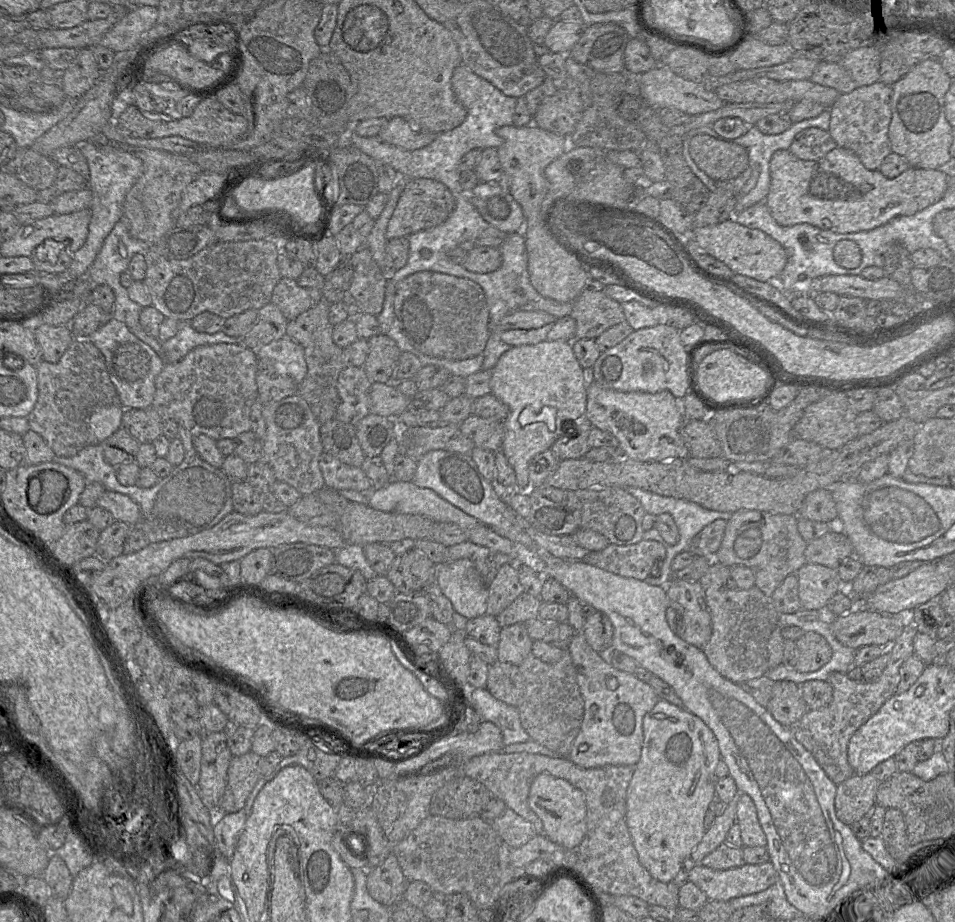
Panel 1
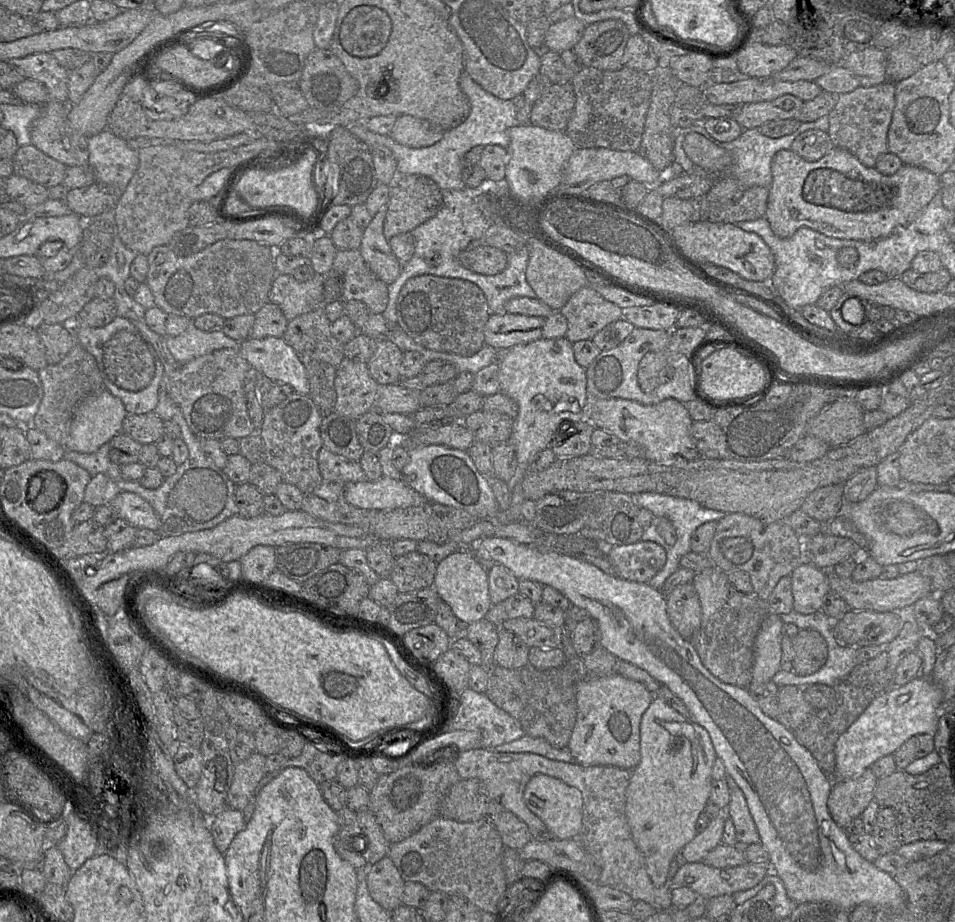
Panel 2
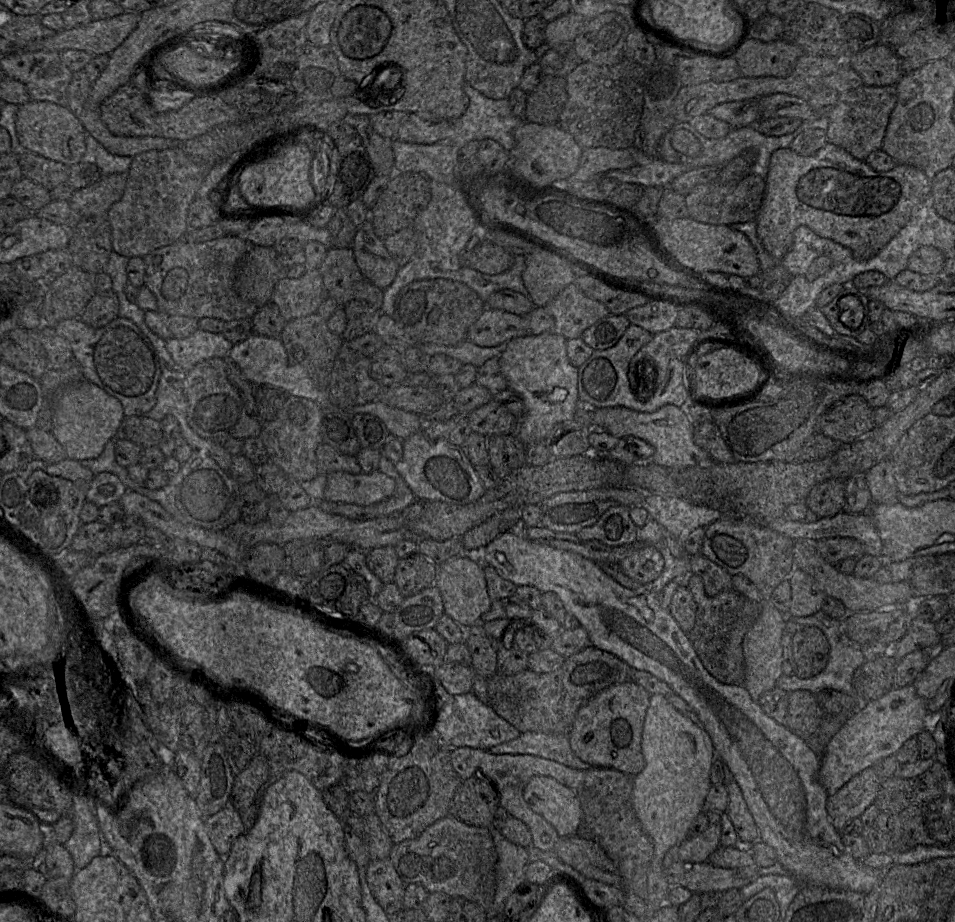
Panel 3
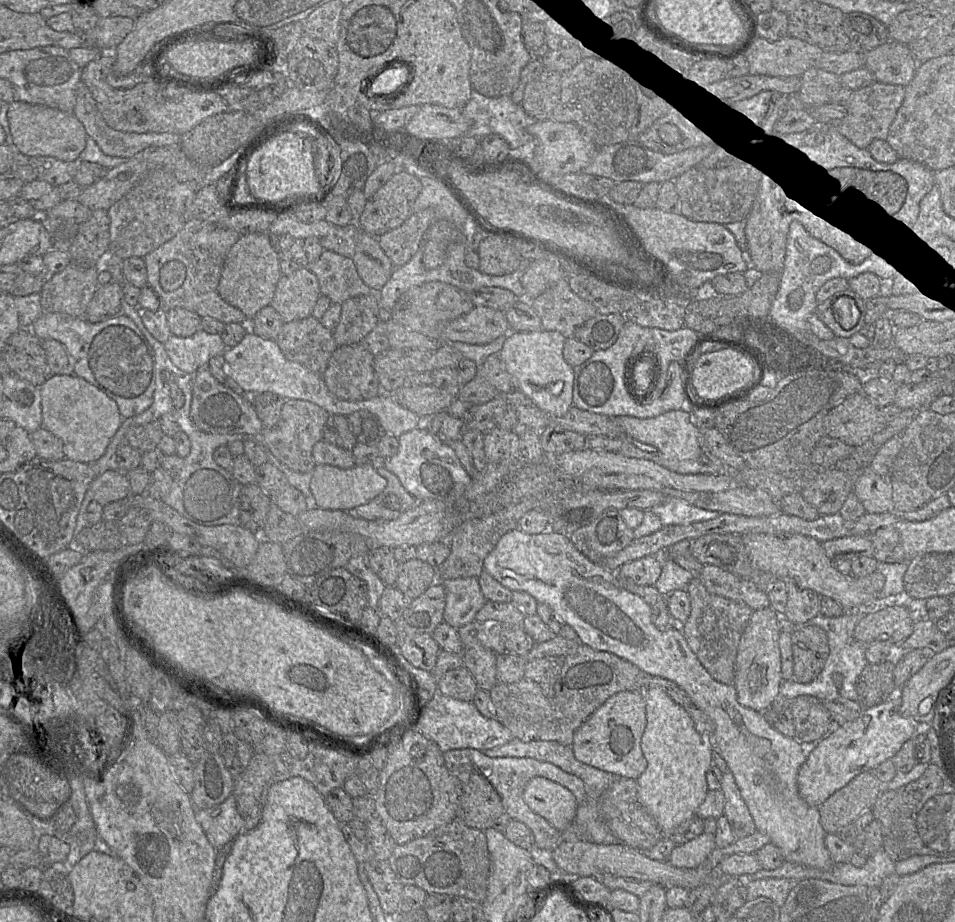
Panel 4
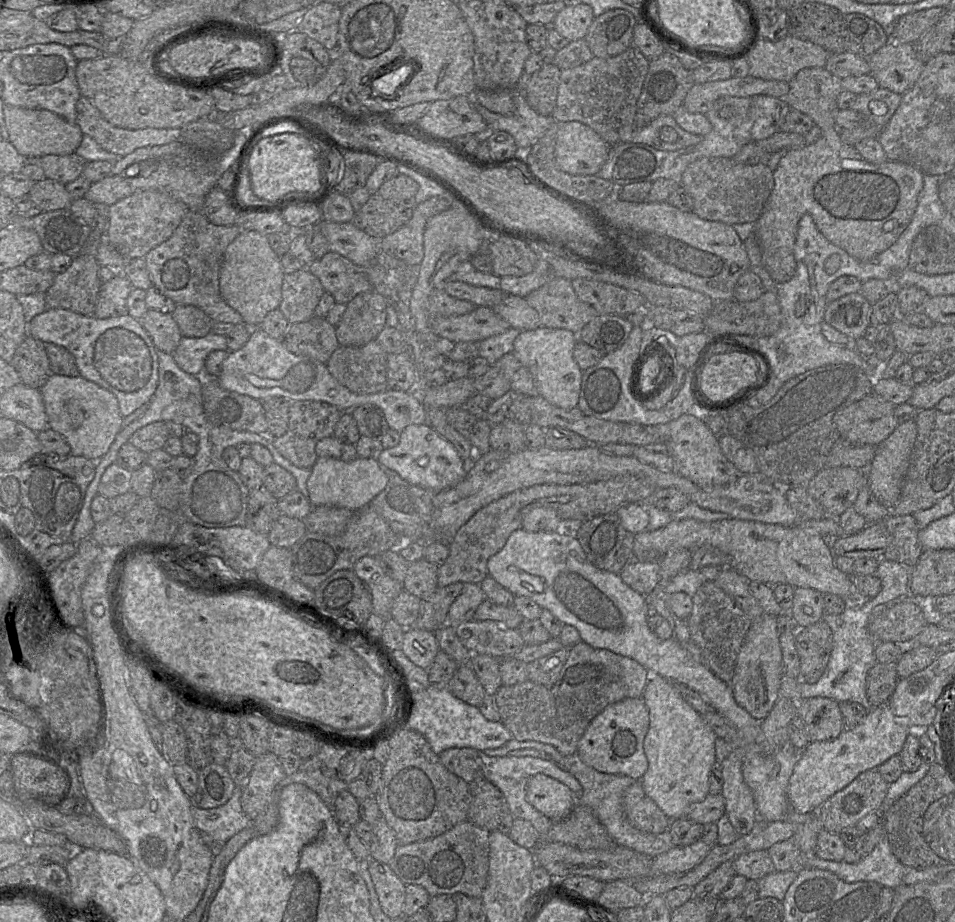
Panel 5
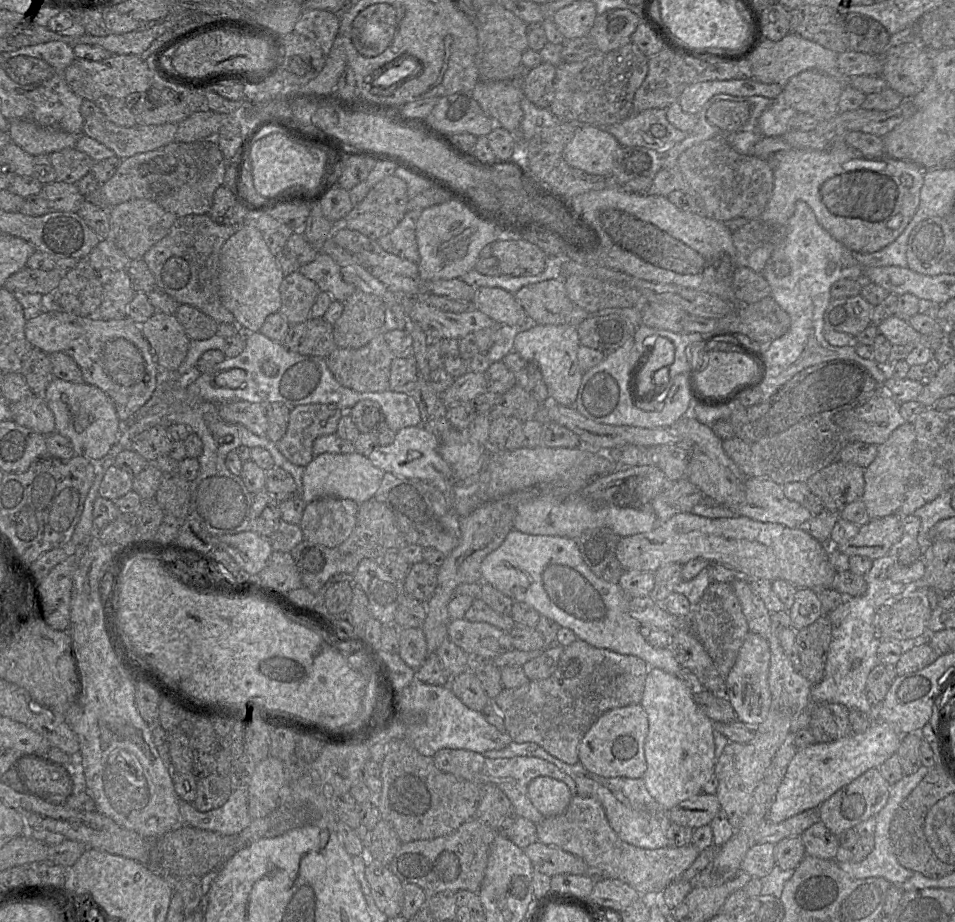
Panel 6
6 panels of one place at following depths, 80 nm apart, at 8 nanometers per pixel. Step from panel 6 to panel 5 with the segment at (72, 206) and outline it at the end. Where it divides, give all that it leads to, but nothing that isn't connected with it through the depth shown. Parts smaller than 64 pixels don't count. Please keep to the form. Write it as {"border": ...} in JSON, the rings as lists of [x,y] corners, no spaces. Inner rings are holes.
{"border":[[[51,179],[34,182],[28,195],[42,211],[68,209],[73,201],[66,186]]]}

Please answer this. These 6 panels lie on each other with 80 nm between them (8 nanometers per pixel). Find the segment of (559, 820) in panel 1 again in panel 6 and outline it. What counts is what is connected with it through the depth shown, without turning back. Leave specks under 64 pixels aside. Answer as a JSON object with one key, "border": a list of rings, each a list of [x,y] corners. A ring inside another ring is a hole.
{"border":[[[548,776],[532,779],[527,792],[533,806],[544,817],[562,814],[573,796],[565,783]]]}

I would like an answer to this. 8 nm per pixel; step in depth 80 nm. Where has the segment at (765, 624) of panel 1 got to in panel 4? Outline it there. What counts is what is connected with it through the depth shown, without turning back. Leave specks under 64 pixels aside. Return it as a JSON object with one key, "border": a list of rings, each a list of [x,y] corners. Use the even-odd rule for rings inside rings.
{"border":[[[698,576],[691,580],[687,592],[691,599],[691,613],[682,625],[682,633],[707,672],[716,681],[733,685],[740,638],[753,610],[744,601],[731,600],[708,592]]]}

